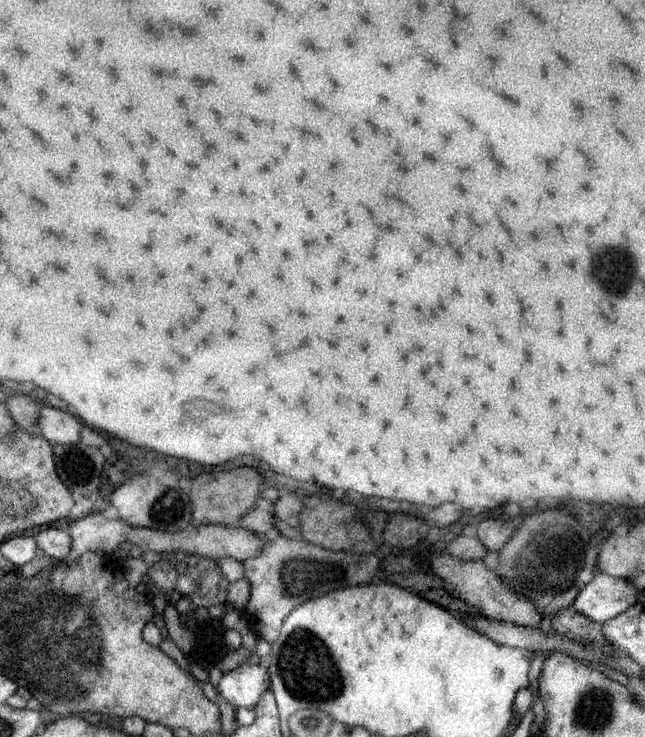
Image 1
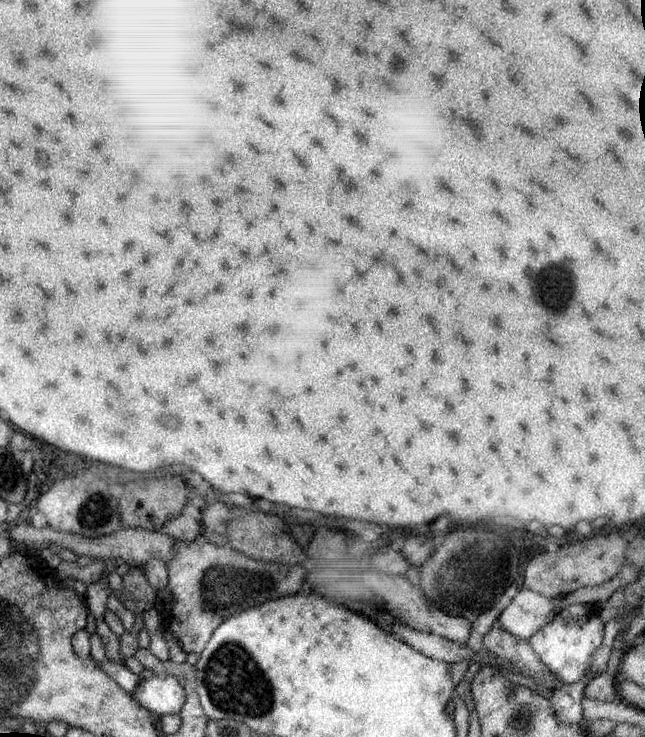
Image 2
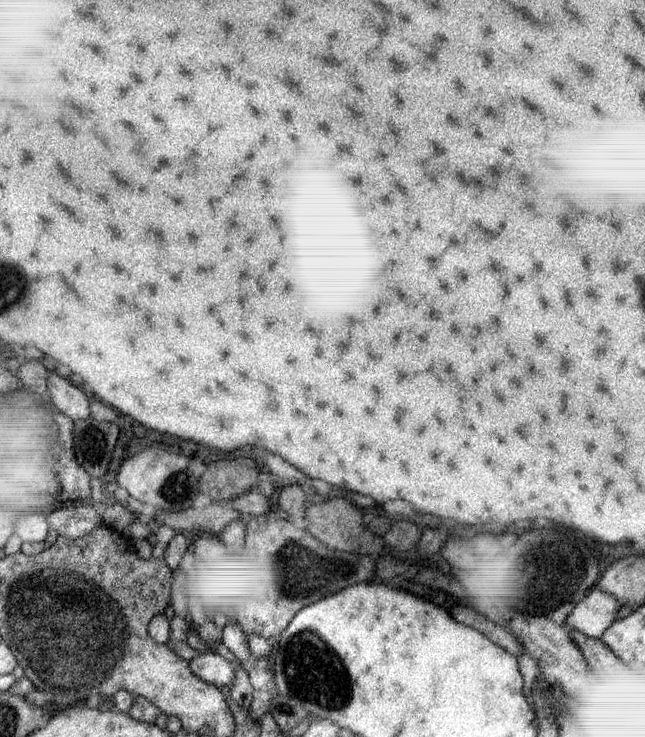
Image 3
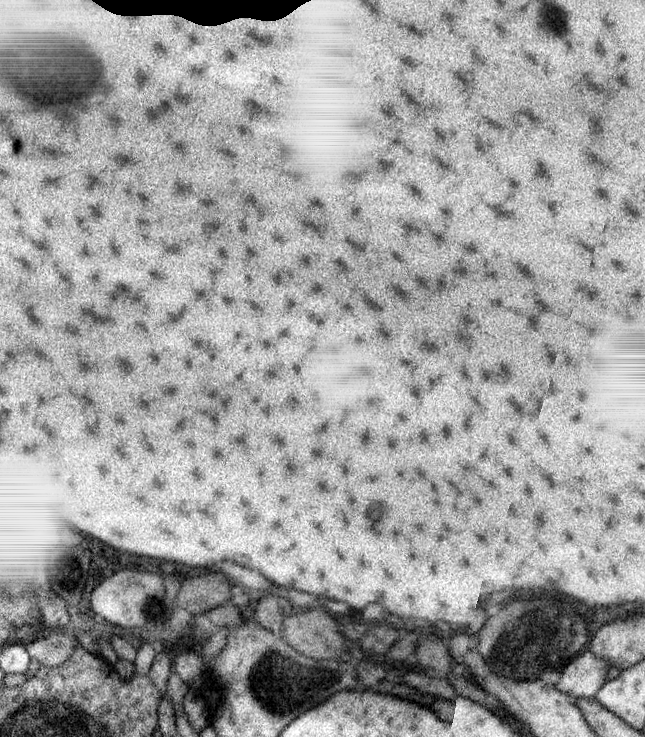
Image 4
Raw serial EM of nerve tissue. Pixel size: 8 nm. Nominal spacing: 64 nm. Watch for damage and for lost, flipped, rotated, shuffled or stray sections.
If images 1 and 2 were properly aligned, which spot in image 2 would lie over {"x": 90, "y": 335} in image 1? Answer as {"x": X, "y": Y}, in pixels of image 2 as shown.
{"x": 25, "y": 342}

